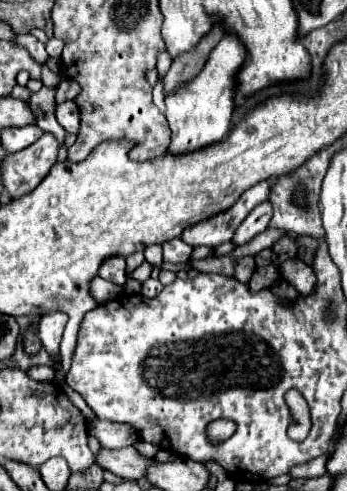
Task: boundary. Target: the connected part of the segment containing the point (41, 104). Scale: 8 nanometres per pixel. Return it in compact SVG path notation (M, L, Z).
M43 87L41 91L33 93L33 97L29 99L29 105L31 105L31 109L35 113L35 119L37 119L35 125L57 137L57 141L59 141L59 159L63 161L65 155L67 155L67 147L63 143L65 129L61 129L61 125L55 117L55 105L57 105L55 87Z

